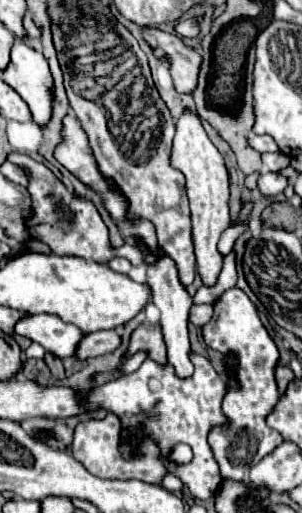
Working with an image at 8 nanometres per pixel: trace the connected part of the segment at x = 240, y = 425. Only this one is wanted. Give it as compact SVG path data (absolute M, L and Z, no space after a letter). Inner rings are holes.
M238 287L224 291L214 303L214 315L202 327L202 337L210 349L220 351L224 357L230 357L230 361L226 361L226 369L230 369L230 373L234 373L234 381L238 381L238 387L226 385L226 397L222 399L222 413L226 417L226 425L214 427L208 441L214 459L220 465L220 477L244 481L250 467L254 467L260 459L264 459L282 443L280 433L266 425L266 415L274 409L280 397L274 381L278 347L262 325L250 297Z

